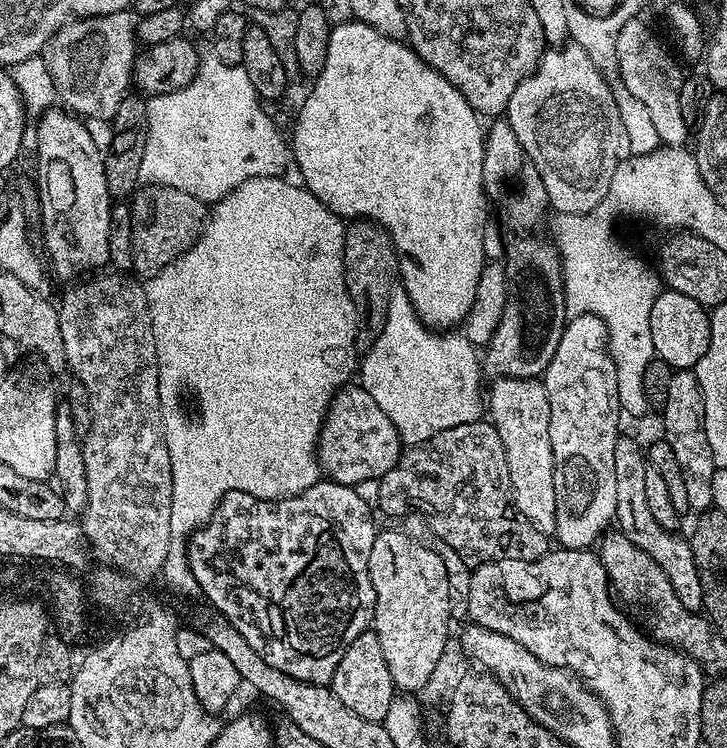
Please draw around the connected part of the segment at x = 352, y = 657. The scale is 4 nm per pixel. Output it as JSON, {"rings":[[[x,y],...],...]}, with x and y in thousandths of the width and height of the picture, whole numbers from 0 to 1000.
{"rings":[[[516,842],[492,848],[481,864],[470,874],[470,885],[459,896],[459,906],[454,916],[457,925],[470,939],[470,944],[487,949],[492,960],[503,960],[521,968],[535,953],[536,939],[547,930],[545,913],[536,906],[536,896],[531,890],[531,874],[525,874],[525,858],[520,858]]]}

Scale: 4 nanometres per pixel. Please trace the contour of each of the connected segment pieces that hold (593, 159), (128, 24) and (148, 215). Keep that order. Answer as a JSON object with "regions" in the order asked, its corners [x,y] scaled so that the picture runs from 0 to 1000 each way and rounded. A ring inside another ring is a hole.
{"regions":[[[[781,56],[774,61],[755,63],[750,68],[748,76],[740,83],[737,92],[715,111],[713,120],[707,120],[707,126],[702,126],[702,136],[696,151],[699,167],[704,170],[707,179],[713,179],[713,190],[718,190],[718,201],[724,201],[729,217],[735,217],[740,233],[746,238],[746,249],[751,249],[754,271],[761,279],[766,278],[763,281],[766,285],[806,286],[812,281],[817,281],[817,275],[823,275],[823,270],[828,270],[828,265],[834,265],[834,254],[839,254],[839,238],[845,238],[845,227],[850,227],[853,218],[857,214],[862,214],[867,207],[864,199],[867,189],[861,182],[861,172],[856,166],[851,151],[849,124],[831,107],[835,107],[832,98],[827,96],[823,88],[812,80],[806,67],[792,57]]],[[[172,13],[144,21],[100,25],[73,48],[72,57],[63,66],[63,79],[81,138],[92,148],[110,158],[153,162],[168,136],[168,131],[177,127],[179,123],[182,90],[187,86],[190,74],[188,31],[188,23],[180,15]]],[[[223,246],[194,250],[180,263],[179,277],[183,329],[180,362],[198,377],[212,372],[224,358],[234,356],[234,350],[259,336],[289,293],[289,278],[282,269],[267,265],[267,259],[256,259],[256,254],[228,251]]]]}

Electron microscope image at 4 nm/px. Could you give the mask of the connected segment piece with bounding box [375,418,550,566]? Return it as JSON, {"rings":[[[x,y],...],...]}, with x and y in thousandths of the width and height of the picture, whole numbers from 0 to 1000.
{"rings":[[[662,559],[608,575],[583,594],[568,594],[552,603],[550,615],[520,643],[520,666],[516,672],[534,690],[556,690],[561,679],[574,684],[589,699],[589,711],[608,719],[642,749],[645,755],[669,754],[674,749],[739,749],[755,737],[755,718],[747,717],[732,699],[710,683],[704,672],[704,646],[696,618],[696,602],[685,575],[670,560]]]}

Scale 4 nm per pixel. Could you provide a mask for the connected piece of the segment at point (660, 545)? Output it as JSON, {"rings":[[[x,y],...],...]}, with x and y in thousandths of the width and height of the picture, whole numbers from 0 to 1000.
{"rings":[[[858,580],[849,582],[847,600],[845,602],[845,628],[847,630],[847,694],[850,709],[878,735],[883,735],[911,757],[911,767],[922,773],[922,783],[927,786],[927,794],[933,797],[938,810],[944,810],[955,820],[961,820],[968,811],[968,795],[966,794],[966,773],[960,767],[960,757],[955,751],[950,726],[941,722],[928,710],[905,703],[905,697],[894,689],[894,676],[889,676],[889,619],[887,606],[867,584]]]}

